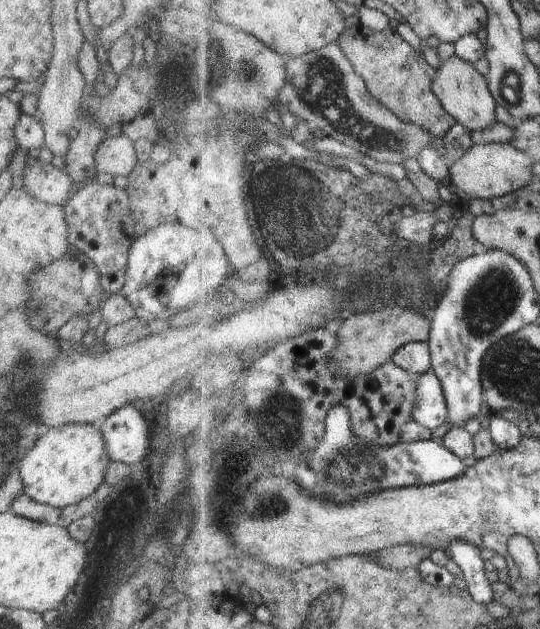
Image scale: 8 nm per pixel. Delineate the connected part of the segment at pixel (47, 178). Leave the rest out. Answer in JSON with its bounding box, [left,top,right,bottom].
[22,158,77,206]

